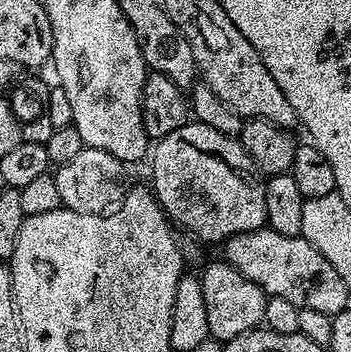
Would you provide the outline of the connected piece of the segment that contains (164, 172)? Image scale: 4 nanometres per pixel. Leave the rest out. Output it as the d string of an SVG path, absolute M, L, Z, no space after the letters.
M189 122L173 130L173 134L165 134L165 138L161 138L154 145L149 156L150 160L149 184L156 200L167 213L167 219L178 227L180 224L185 231L192 232L196 236L192 236L196 241L225 242L230 236L252 232L266 225L265 177L253 162L253 158L249 158L249 154L243 149L238 138L221 134L221 130L213 130L213 126Z

